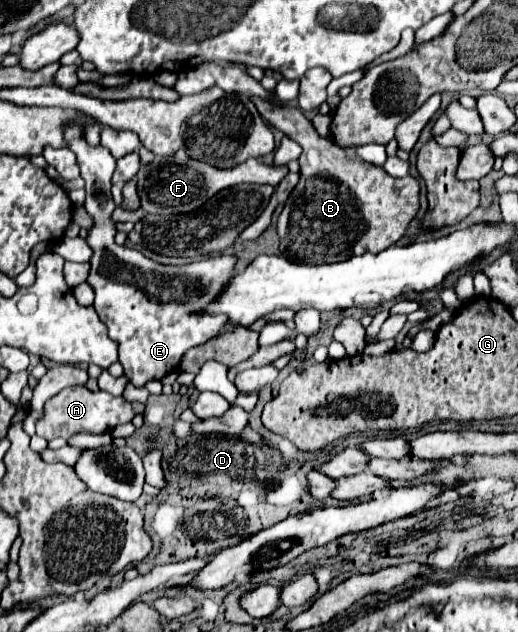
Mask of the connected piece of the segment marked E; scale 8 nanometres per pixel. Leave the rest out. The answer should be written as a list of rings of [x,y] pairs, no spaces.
[[[75,122],[63,128],[63,138],[67,148],[77,156],[87,192],[85,208],[95,220],[87,238],[87,244],[93,248],[87,284],[95,292],[95,310],[109,328],[109,338],[119,344],[119,362],[125,368],[125,376],[135,386],[145,386],[149,380],[161,380],[165,374],[173,372],[189,348],[201,346],[225,326],[225,314],[207,314],[207,318],[195,316],[221,296],[235,276],[237,256],[221,254],[185,266],[165,266],[145,258],[133,248],[117,246],[113,242],[115,224],[111,220],[115,210],[111,198],[115,158],[103,146],[89,146],[83,138],[83,128],[75,126]]]

